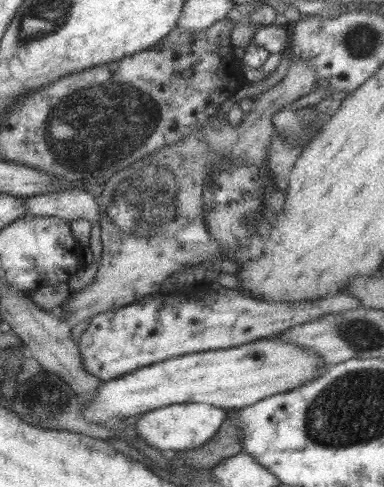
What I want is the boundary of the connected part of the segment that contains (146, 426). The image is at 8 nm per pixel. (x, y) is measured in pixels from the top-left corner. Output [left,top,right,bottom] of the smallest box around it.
[133,403,225,451]

